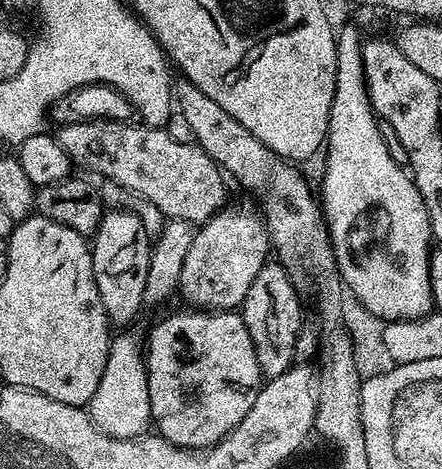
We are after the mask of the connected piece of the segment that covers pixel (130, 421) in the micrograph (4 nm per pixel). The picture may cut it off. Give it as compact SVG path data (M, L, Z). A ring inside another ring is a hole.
M120 336L117 340L115 337L109 343L106 370L102 370L102 382L98 382L98 390L94 390L90 405L92 420L107 436L135 440L137 436L145 435L153 423L145 356L141 341L139 344L128 336Z

